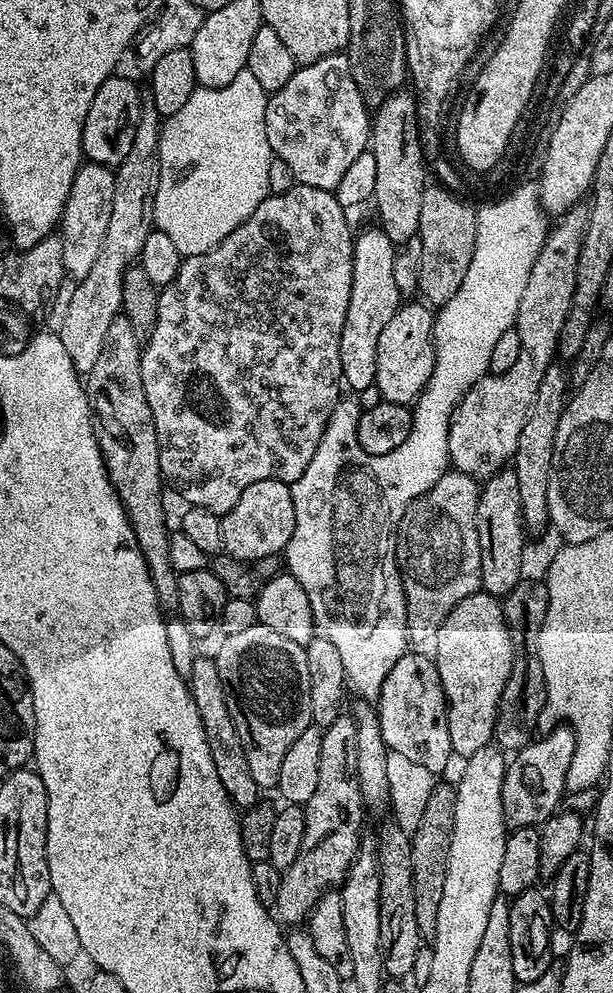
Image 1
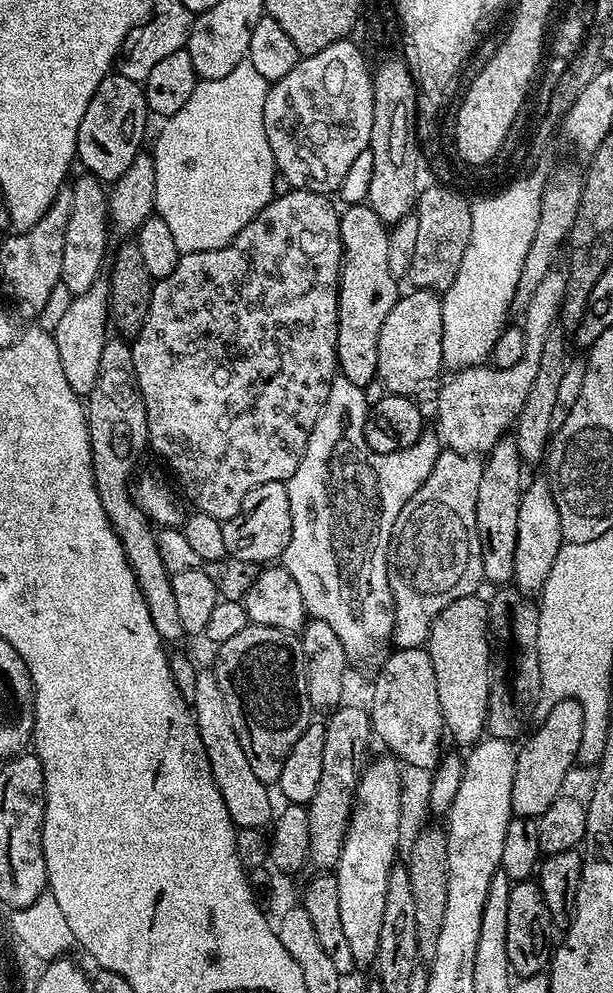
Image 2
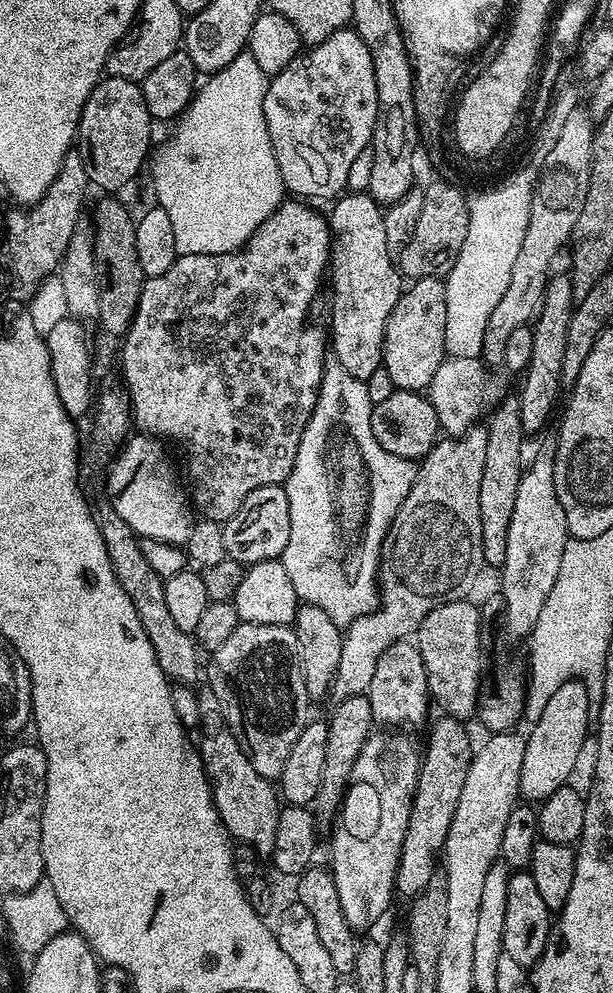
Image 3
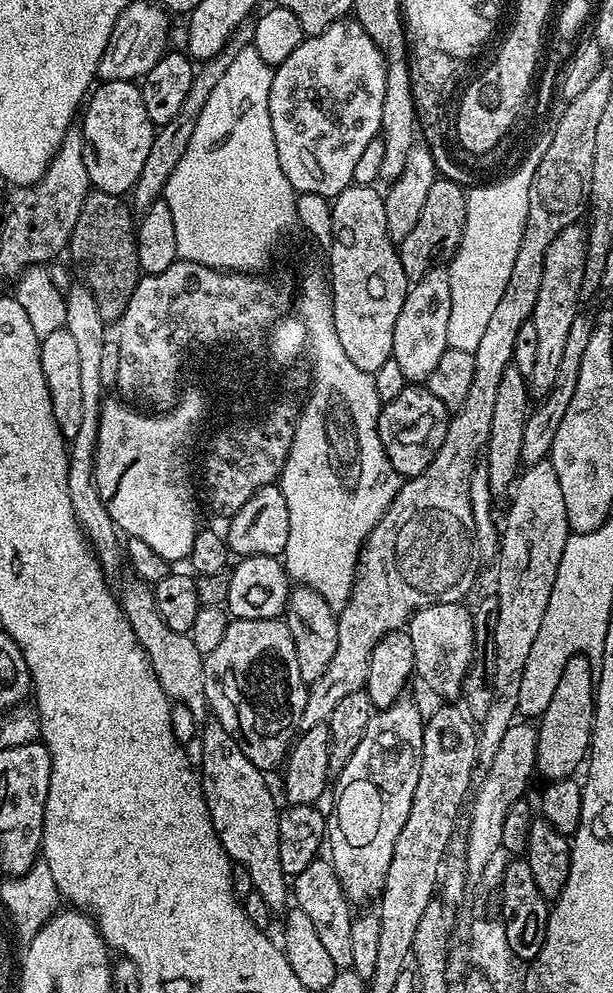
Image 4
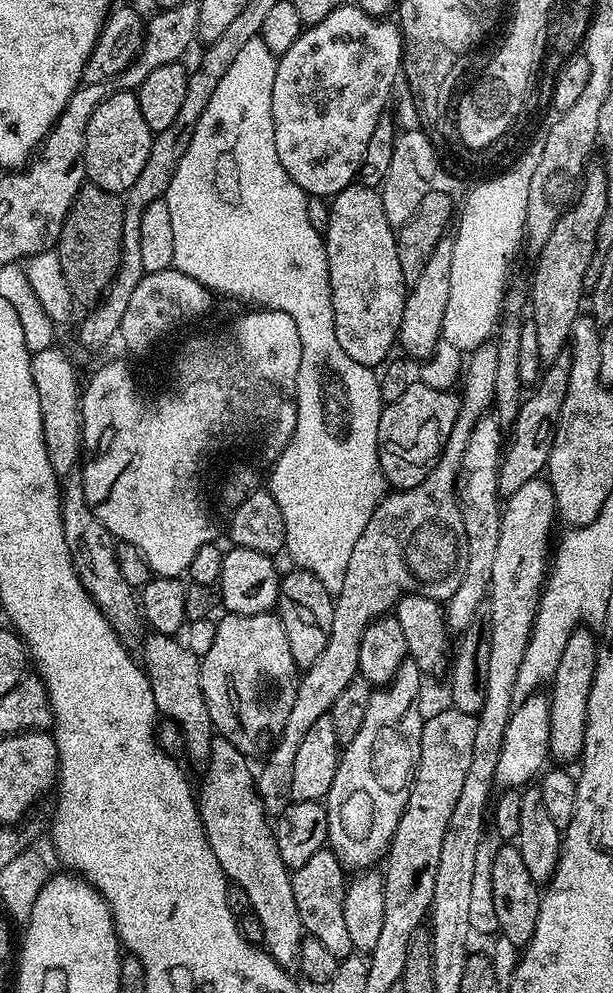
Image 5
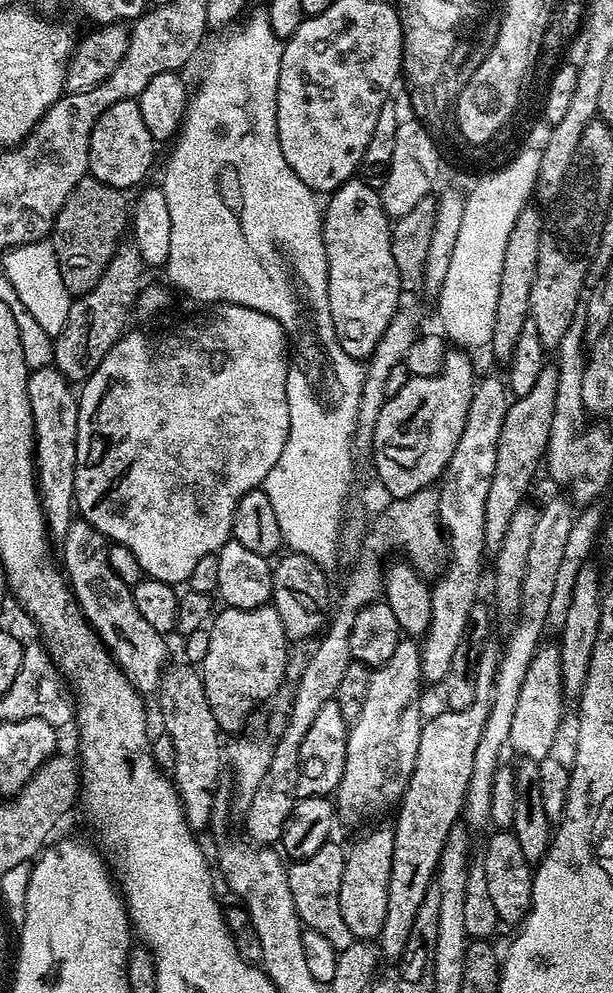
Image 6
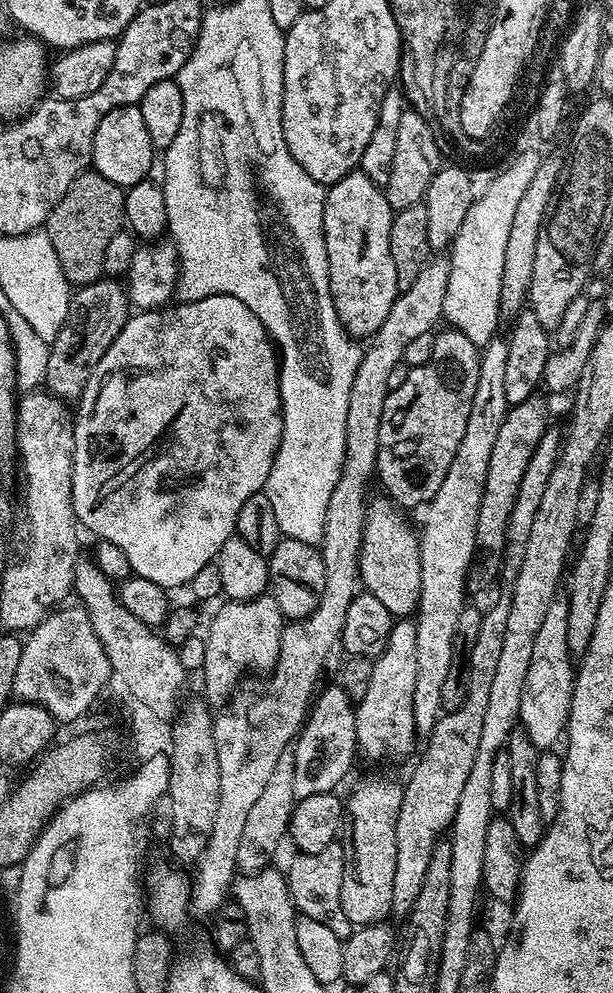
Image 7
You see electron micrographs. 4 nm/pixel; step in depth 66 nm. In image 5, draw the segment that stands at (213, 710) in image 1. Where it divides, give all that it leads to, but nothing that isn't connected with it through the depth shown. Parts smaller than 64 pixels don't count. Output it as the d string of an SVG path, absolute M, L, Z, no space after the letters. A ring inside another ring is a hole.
M223 738L213 739L206 761L208 769L204 772L204 781L198 784L200 817L210 848L214 850L214 856L218 858L225 876L231 883L246 890L247 907L258 914L262 922L263 947L283 968L291 969L300 959L300 943L304 941L306 933L298 918L298 906L294 906L292 872L282 862L282 854L278 854L278 842L273 825L270 823L270 813L264 807L260 791L256 788L254 768L248 764L251 764L249 757L245 756L242 750L238 750L234 742Z

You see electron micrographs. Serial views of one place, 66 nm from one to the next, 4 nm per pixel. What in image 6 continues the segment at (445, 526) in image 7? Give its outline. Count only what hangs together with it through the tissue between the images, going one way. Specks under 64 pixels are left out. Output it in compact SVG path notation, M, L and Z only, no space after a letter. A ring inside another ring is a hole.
M481 375L470 398L470 410L466 414L466 426L462 426L462 438L454 446L454 454L439 483L440 526L448 542L448 566L431 585L430 626L422 637L420 657L421 677L425 681L442 682L450 670L454 649L462 642L462 630L466 630L466 618L470 618L470 606L481 595L480 571L484 568L486 553L486 498L490 495L490 482L494 478L494 461L498 458L498 434L502 434L502 422L506 422L506 410L510 403L508 385L496 376Z

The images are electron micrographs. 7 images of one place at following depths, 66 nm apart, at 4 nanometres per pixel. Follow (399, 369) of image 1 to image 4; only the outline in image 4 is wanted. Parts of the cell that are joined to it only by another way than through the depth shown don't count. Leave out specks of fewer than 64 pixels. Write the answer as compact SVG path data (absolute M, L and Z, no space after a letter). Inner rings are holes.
M437 266L422 274L422 278L409 287L406 302L402 302L402 311L398 314L398 322L394 322L392 358L397 360L405 381L424 382L430 374L434 374L434 366L438 366L442 354L449 348L449 322L450 278L447 267Z

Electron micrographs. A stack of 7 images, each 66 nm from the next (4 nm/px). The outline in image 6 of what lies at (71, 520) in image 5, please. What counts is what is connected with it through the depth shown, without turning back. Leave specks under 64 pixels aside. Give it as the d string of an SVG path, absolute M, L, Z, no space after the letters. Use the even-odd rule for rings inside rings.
M73 519L72 525L62 537L62 544L64 544L62 571L68 581L69 588L72 590L72 595L76 597L76 605L80 607L80 613L88 619L88 624L95 629L100 641L104 643L118 667L126 674L128 681L141 694L155 693L160 687L160 680L163 678L165 667L169 663L168 644L164 641L167 639L165 633L154 630L154 626L150 626L150 622L146 622L146 618L142 618L138 606L134 606L134 594L130 585L122 582L122 578L118 578L118 574L114 574L114 566L110 566L110 558L108 557L109 543L108 537L103 536L89 520Z

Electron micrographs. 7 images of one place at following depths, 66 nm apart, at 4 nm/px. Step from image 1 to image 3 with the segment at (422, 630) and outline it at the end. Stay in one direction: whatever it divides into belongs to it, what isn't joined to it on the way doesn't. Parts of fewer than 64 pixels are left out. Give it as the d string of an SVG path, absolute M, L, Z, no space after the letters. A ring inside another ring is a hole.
M474 426L470 431L462 436L437 439L436 444L428 451L428 455L423 457L418 464L418 475L410 494L402 502L398 514L393 518L392 524L388 528L388 533L384 539L384 544L380 547L380 570L378 573L378 587L380 589L380 606L375 608L370 614L359 616L353 624L347 625L344 632L344 641L342 642L342 658L338 658L338 674L334 674L334 682L330 689L330 696L333 701L345 700L351 696L363 696L370 686L370 678L374 678L374 665L382 654L382 650L389 648L394 642L409 639L420 627L420 623L438 606L446 602L454 602L471 597L472 587L476 584L476 579L480 576L480 568L485 567L484 555L482 554L482 514L478 510L478 489L482 486L482 469L486 463L486 434L487 427Z

